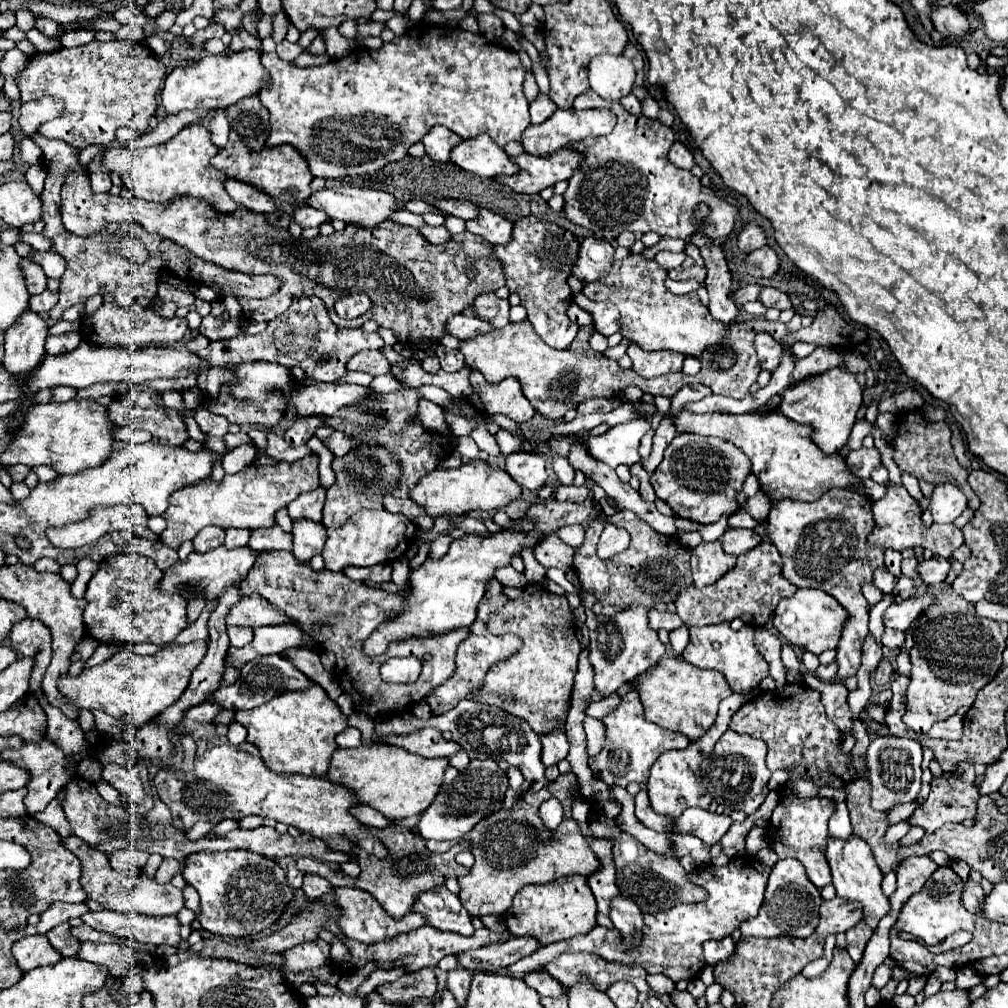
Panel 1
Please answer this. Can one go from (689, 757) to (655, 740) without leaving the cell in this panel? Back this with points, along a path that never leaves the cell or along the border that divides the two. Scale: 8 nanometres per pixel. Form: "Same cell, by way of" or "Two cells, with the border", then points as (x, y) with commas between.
Two cells, with the border (644, 785), (648, 781), (651, 767), (660, 757), (660, 754), (670, 750), (687, 748), (691, 741)

